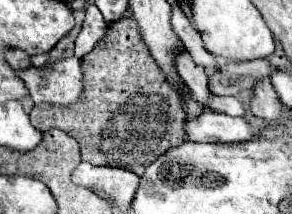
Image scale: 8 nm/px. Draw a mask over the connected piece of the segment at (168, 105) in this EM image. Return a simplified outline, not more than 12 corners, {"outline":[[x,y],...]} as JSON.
{"outline":[[131,18],[81,64],[81,100],[37,104],[85,162],[147,164],[185,140],[179,94]]}

